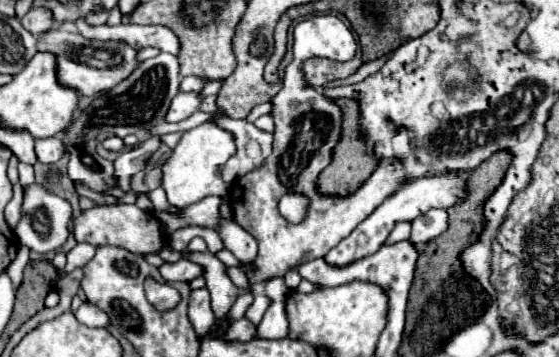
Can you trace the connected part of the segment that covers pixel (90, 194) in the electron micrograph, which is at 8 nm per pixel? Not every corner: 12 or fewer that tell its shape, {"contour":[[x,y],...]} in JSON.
{"contour":[[73,183],[81,197],[87,197],[95,203],[107,205],[115,203],[115,197],[101,197],[95,191],[87,189],[83,183]]}

